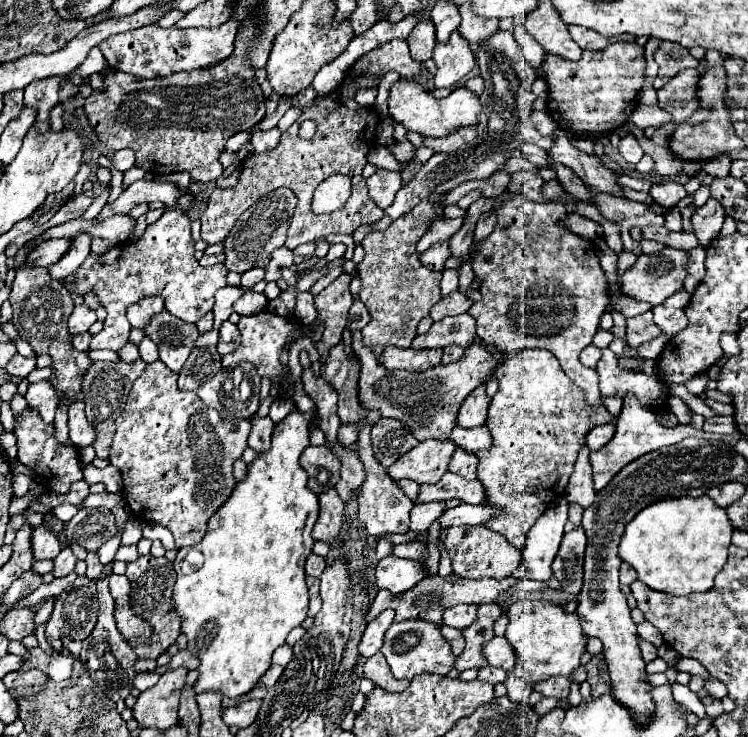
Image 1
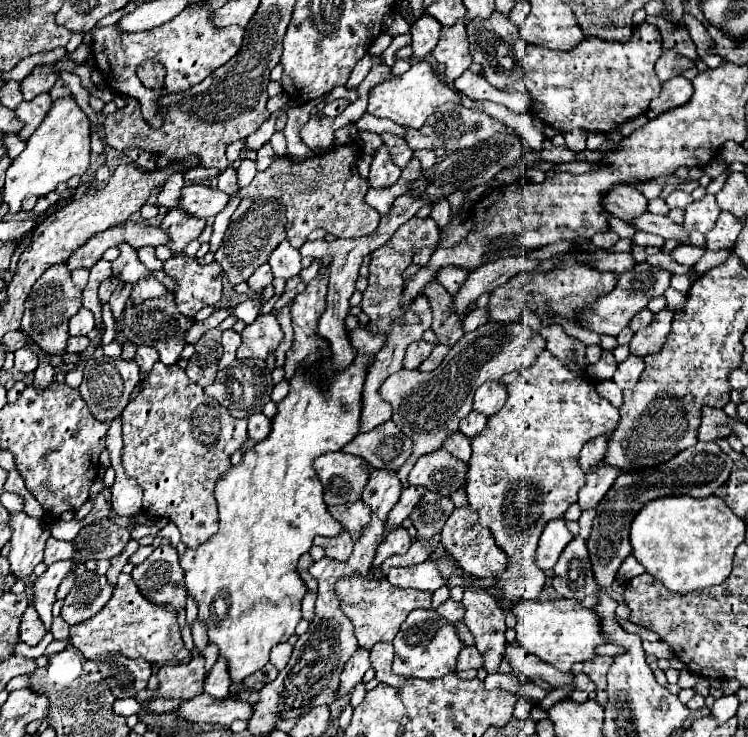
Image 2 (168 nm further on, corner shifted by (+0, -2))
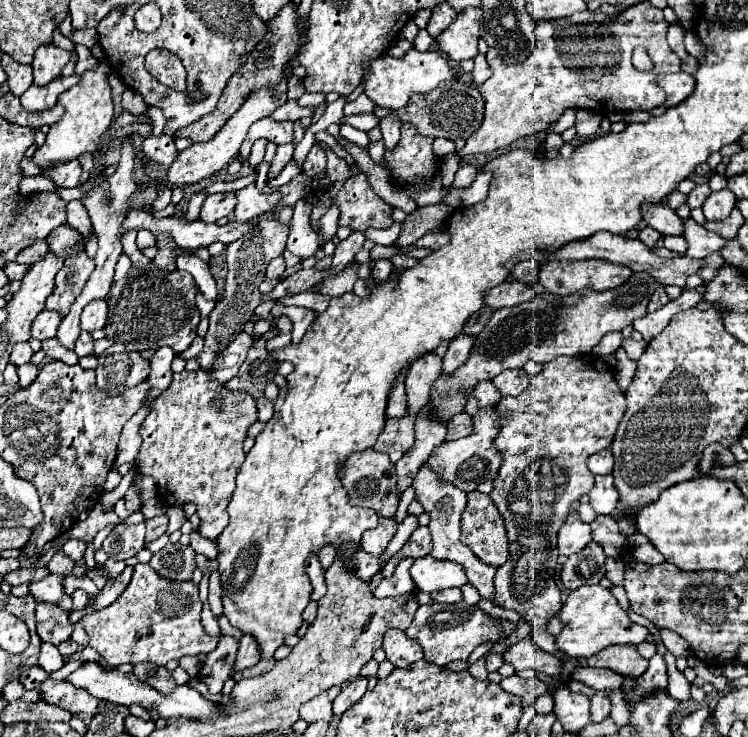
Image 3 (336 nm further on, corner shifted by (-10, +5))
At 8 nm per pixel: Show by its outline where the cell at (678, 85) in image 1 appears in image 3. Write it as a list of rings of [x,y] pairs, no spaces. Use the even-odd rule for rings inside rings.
[[[685,71],[661,75],[657,81],[659,81],[659,87],[667,93],[665,107],[679,105],[683,99],[687,99],[693,93],[693,87],[695,87],[695,79]]]

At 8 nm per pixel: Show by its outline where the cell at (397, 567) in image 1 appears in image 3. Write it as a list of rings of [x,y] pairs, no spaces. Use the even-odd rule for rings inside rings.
[[[423,557],[413,563],[409,569],[415,585],[419,591],[433,593],[447,587],[463,587],[467,583],[465,571],[459,563],[453,561],[439,561],[433,557]]]

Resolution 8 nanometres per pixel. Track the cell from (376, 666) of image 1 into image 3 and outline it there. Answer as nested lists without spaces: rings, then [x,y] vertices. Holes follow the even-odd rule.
[[[389,629],[383,635],[383,649],[387,653],[387,659],[399,669],[407,669],[407,665],[413,665],[415,661],[423,659],[421,647],[397,629]]]

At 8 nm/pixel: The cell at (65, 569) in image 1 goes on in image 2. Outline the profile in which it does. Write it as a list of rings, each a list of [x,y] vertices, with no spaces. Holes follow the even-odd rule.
[[[65,560],[65,562],[55,562],[47,568],[47,572],[43,576],[39,576],[35,580],[33,586],[33,606],[39,612],[41,620],[45,622],[45,628],[51,628],[51,608],[55,602],[55,592],[61,584],[61,580],[69,574],[69,570],[73,568],[73,560]]]

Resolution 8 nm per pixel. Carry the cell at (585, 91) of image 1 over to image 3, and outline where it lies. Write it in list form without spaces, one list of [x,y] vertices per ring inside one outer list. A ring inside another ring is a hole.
[[[649,1],[637,3],[617,17],[585,11],[555,21],[537,21],[537,47],[519,65],[505,65],[495,49],[487,51],[491,77],[479,85],[485,99],[485,119],[467,139],[459,157],[487,153],[513,143],[519,137],[547,129],[565,109],[587,109],[597,115],[651,111],[665,103],[665,93],[657,85],[659,75],[677,73],[681,59],[667,45],[669,23],[663,11]],[[643,47],[653,61],[653,69],[643,73],[631,63],[629,49]]]

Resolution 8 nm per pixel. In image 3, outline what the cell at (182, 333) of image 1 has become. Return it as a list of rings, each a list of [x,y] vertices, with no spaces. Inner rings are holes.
[[[153,263],[143,269],[131,269],[125,279],[111,285],[107,303],[109,317],[105,335],[131,351],[167,345],[175,353],[183,353],[197,333],[199,309],[195,305],[195,281],[187,271],[175,269],[173,273],[163,273]]]

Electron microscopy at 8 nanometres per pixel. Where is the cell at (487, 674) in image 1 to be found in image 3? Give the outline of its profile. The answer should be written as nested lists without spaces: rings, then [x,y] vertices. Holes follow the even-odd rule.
[[[511,675],[511,677],[503,677],[501,679],[501,689],[509,691],[509,693],[515,693],[521,697],[521,703],[523,707],[529,707],[535,703],[535,699],[543,693],[549,691],[547,683],[541,681],[539,677],[533,677],[533,679],[523,679],[519,675]]]

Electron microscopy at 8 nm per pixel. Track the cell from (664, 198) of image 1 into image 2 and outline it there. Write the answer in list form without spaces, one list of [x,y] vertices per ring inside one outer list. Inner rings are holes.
[[[675,190],[667,196],[667,206],[669,208],[687,208],[693,202],[693,196],[683,190]]]

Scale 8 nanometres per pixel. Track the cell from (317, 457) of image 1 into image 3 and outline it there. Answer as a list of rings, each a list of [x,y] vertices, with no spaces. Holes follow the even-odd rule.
[[[365,449],[365,451],[357,451],[351,453],[339,467],[337,467],[339,479],[347,491],[349,497],[349,505],[357,505],[357,507],[369,507],[377,513],[381,513],[383,517],[393,517],[397,511],[397,503],[399,503],[399,495],[395,489],[395,465],[389,461],[389,457],[385,453],[377,453],[373,449]]]

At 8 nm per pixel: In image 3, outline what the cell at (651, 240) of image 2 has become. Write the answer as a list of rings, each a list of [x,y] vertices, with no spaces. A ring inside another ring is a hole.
[[[649,225],[645,229],[639,231],[639,239],[647,245],[647,247],[655,247],[655,243],[661,239],[661,233],[655,233],[655,229],[651,229]]]

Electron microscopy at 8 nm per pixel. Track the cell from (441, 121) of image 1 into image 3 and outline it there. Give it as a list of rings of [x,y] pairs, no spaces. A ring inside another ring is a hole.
[[[411,49],[405,57],[393,59],[389,55],[377,57],[371,65],[371,71],[367,71],[367,85],[365,85],[365,95],[375,101],[379,107],[387,109],[401,109],[407,107],[411,101],[411,95],[427,95],[435,87],[439,87],[443,81],[453,81],[457,79],[457,73],[451,69],[449,61],[439,53],[439,51],[417,51]]]

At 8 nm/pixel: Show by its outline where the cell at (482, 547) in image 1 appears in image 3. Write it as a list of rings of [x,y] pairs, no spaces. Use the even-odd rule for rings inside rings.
[[[473,491],[467,495],[467,507],[463,511],[461,519],[461,541],[487,565],[501,567],[507,557],[509,557],[509,547],[507,547],[507,535],[505,535],[505,525],[503,517],[499,515],[497,507],[493,505],[489,495],[483,495],[479,491]]]

